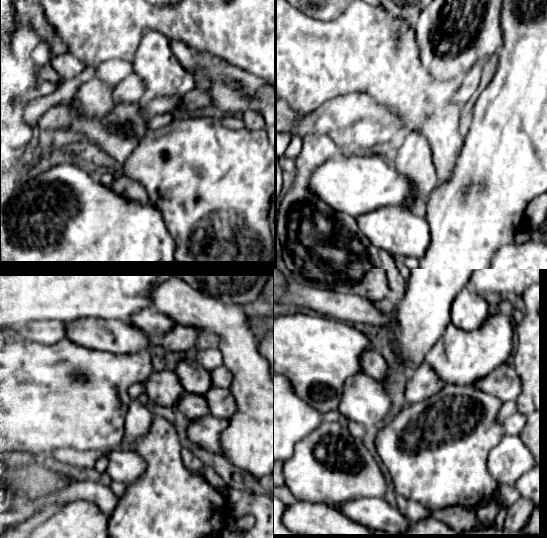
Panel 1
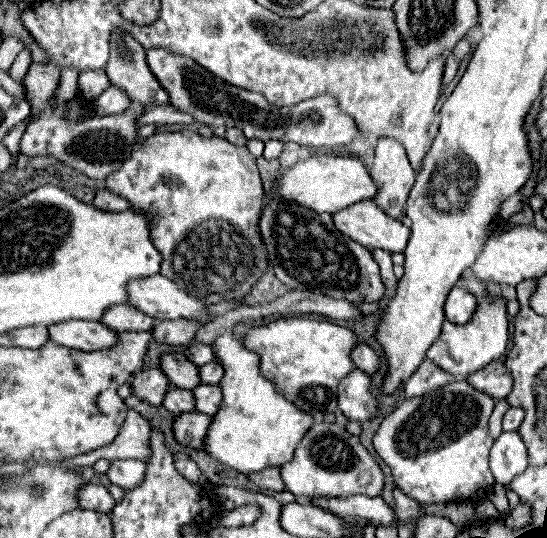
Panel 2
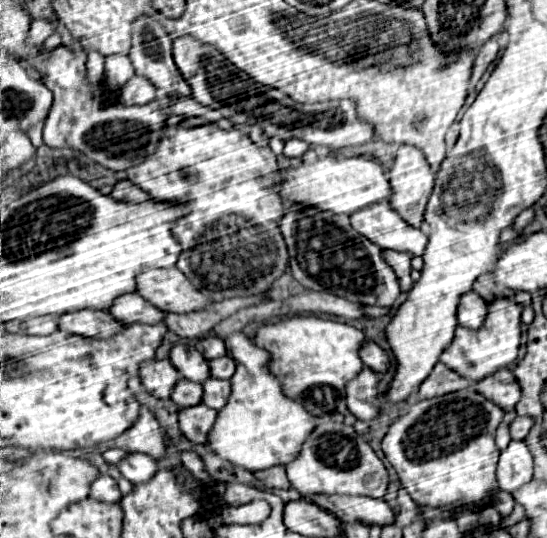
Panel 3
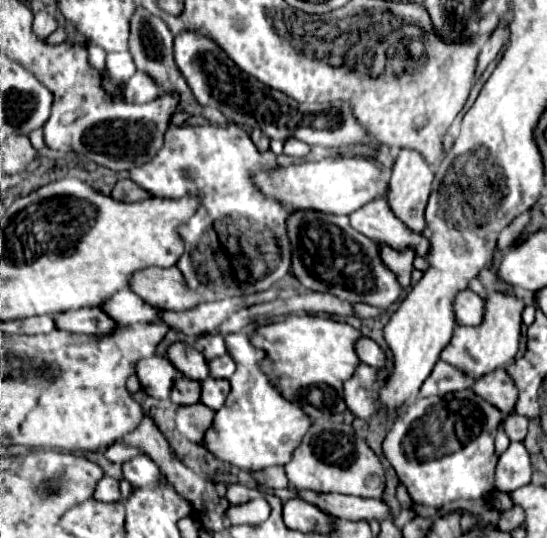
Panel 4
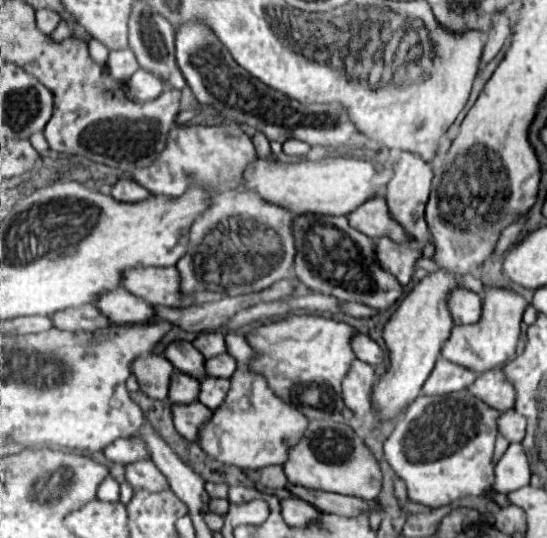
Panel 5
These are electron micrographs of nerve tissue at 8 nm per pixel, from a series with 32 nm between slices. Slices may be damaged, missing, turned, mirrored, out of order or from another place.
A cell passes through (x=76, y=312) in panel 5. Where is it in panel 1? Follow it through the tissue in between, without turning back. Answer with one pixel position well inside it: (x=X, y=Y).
(x=112, y=336)

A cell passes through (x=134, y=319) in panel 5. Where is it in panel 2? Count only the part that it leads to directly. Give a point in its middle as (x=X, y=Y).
(x=123, y=318)

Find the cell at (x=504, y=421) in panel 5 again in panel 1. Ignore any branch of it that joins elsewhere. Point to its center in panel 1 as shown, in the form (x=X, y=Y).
(x=513, y=426)

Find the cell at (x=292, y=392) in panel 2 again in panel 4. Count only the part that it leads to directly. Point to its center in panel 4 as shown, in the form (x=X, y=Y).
(x=308, y=357)

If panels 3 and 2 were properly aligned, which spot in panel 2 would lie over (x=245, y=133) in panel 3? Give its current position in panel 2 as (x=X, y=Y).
(x=224, y=136)

